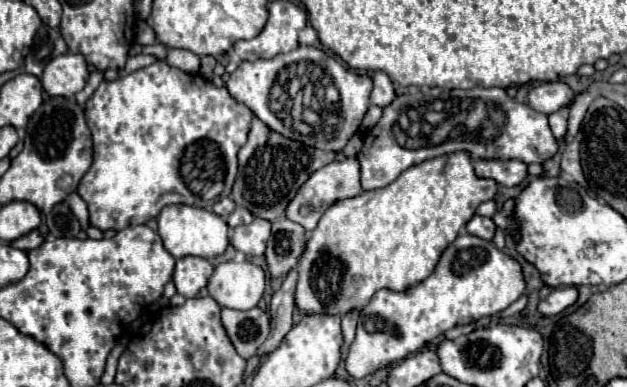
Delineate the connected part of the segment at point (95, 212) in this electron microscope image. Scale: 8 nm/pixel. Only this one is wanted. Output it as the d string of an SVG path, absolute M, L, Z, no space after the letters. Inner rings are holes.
M156 61L156 63L152 63L152 65L144 67L144 69L138 69L138 71L128 73L128 75L122 75L122 77L118 77L114 81L106 81L104 79L98 85L98 89L94 91L94 95L86 101L86 121L88 121L88 127L92 131L92 141L94 141L94 163L88 169L88 173L82 177L82 181L78 185L78 195L86 201L88 211L90 211L90 223L94 227L98 227L100 231L106 231L106 229L120 231L122 227L140 225L140 223L146 223L146 221L158 217L158 213L168 203L186 203L186 205L212 209L212 205L218 199L228 197L230 191L232 191L234 179L236 179L236 171L238 171L238 157L236 155L238 155L238 149L246 143L246 135L250 131L250 121L252 121L252 111L244 103L238 103L226 91L224 85L216 87L212 81L204 79L198 73L186 73L186 71L180 71L176 67L170 67L164 61Z

